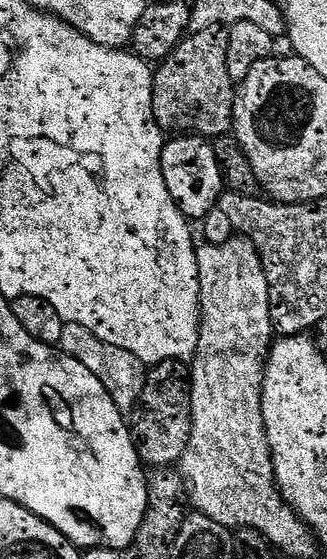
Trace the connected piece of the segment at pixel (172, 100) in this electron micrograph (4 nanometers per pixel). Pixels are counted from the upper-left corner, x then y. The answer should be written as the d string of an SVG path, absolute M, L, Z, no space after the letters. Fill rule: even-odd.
M214 26L185 36L154 69L153 114L164 133L216 138L232 131L237 88L229 78L225 54L229 54L227 28Z

